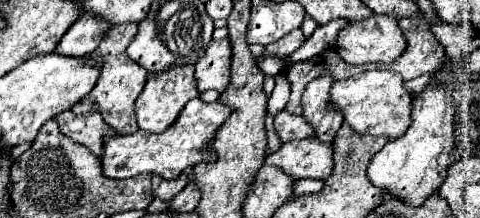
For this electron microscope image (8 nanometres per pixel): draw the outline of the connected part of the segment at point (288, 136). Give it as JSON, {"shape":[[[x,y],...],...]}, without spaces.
{"shape":[[[280,111],[274,117],[274,131],[282,143],[314,135],[314,131],[310,131],[310,125],[300,115],[290,115],[288,111]]]}

